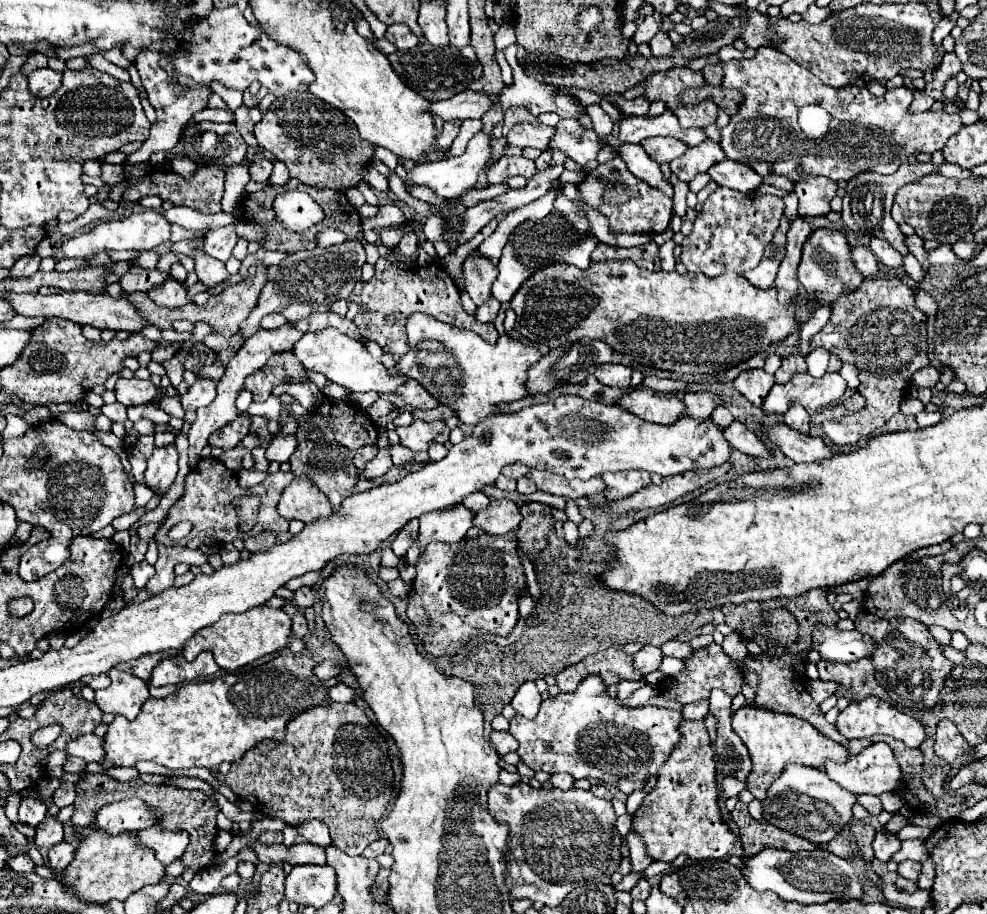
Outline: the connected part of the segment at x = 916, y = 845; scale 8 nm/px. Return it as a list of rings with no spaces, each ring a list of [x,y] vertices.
[[[907,839],[901,843],[901,851],[895,855],[893,861],[901,863],[901,861],[925,861],[929,857],[927,849],[925,849],[925,839]]]

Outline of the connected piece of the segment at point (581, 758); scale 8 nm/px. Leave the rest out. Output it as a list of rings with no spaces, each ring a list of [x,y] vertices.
[[[589,675],[579,683],[573,693],[559,693],[541,703],[541,709],[535,719],[525,719],[517,715],[511,719],[509,733],[519,741],[519,757],[533,771],[547,773],[569,773],[573,779],[601,781],[603,785],[615,785],[625,795],[631,795],[635,789],[643,789],[647,779],[657,775],[657,771],[671,755],[671,747],[679,743],[679,723],[681,713],[663,707],[625,707],[615,697],[607,695],[599,675]]]

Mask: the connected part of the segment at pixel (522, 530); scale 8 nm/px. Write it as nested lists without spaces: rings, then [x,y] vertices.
[[[547,503],[519,505],[523,521],[517,529],[519,549],[535,563],[539,553],[547,547],[547,533],[553,529],[553,515]]]

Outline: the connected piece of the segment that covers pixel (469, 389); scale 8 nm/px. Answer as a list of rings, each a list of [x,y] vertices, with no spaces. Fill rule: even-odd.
[[[415,313],[411,315],[411,321],[407,321],[407,335],[409,335],[409,353],[403,355],[399,361],[399,369],[407,375],[419,381],[441,405],[447,405],[455,411],[461,423],[465,425],[477,425],[485,417],[495,413],[495,407],[507,405],[519,399],[525,399],[529,395],[525,383],[527,383],[527,369],[535,365],[541,359],[541,351],[535,347],[527,347],[511,337],[499,337],[497,345],[487,343],[473,331],[463,331],[453,325],[445,325],[429,315]]]

